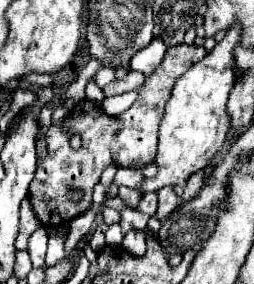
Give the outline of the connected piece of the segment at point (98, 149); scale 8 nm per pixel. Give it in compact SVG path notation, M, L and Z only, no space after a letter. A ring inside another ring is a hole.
M182 43L178 47L170 47L166 51L162 65L152 75L148 75L146 83L140 87L136 103L122 115L110 117L98 107L88 107L88 101L82 101L72 109L72 113L64 119L60 127L56 127L54 123L50 125L50 129L46 131L48 155L38 165L36 177L30 183L30 203L44 227L56 227L62 221L64 223L72 221L76 215L84 213L90 207L92 189L100 181L100 175L108 165L116 163L122 167L130 165L142 167L154 161L154 155L158 151L158 127L162 123L170 91L174 89L176 79L182 77L204 55L206 49L196 45ZM70 133L78 133L82 137L82 147L78 151L70 149L68 137L64 137ZM70 191L82 191L82 199L70 201L68 199Z

